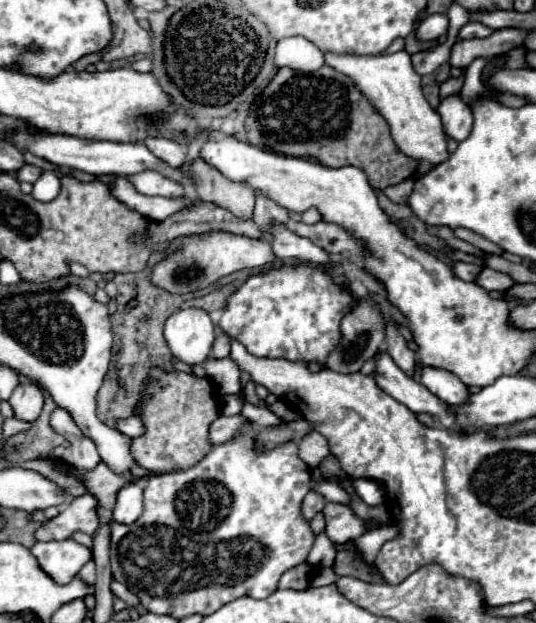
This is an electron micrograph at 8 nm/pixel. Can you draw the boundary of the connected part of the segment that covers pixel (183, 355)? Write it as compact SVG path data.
M186 308L172 314L164 326L164 338L174 358L190 366L202 364L212 350L216 330L208 312Z

